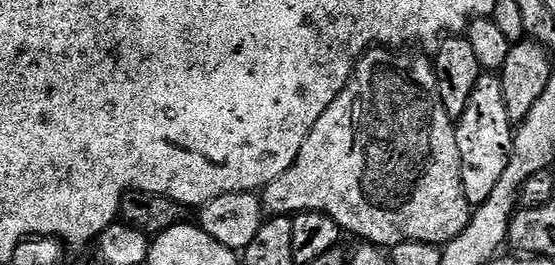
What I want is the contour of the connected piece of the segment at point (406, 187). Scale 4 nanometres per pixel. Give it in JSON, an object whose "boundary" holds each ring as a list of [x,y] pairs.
{"boundary":[[[372,47],[364,53],[355,65],[351,78],[343,90],[329,103],[325,115],[313,123],[313,131],[301,143],[301,151],[297,151],[297,159],[285,175],[277,175],[273,183],[269,183],[261,191],[264,214],[271,217],[291,217],[297,213],[324,213],[339,224],[344,234],[352,233],[363,243],[370,243],[376,247],[394,247],[406,241],[429,243],[444,246],[452,241],[471,222],[473,206],[465,199],[465,191],[461,187],[461,151],[457,151],[456,122],[445,111],[445,103],[441,103],[439,84],[435,78],[435,66],[430,56],[422,57],[419,51],[396,51],[391,47]]]}

